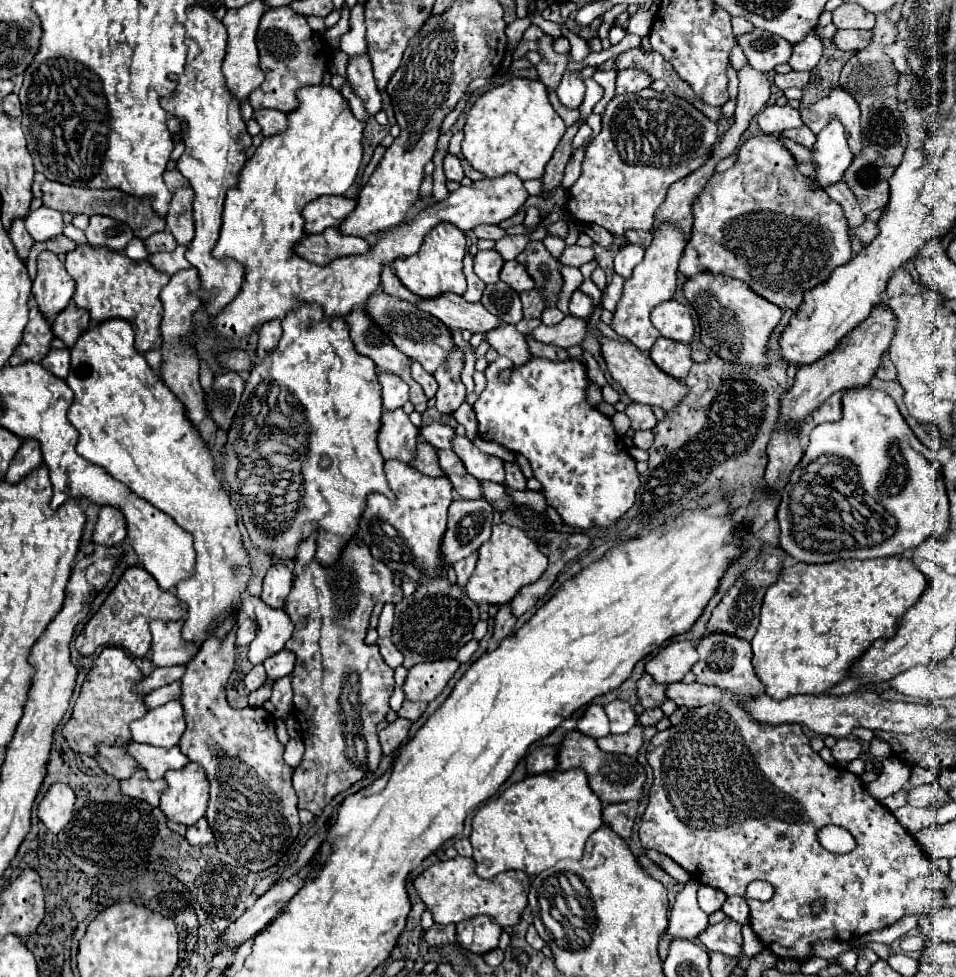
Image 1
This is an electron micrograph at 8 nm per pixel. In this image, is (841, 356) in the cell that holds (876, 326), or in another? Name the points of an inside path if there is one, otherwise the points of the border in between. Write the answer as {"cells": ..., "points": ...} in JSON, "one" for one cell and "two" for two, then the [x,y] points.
{"cells":"one","points":[[858,352]]}

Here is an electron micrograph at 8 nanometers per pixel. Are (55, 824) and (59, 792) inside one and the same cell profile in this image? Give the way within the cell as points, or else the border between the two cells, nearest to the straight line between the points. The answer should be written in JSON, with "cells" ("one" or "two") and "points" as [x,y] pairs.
{"cells":"one","points":[[58,808]]}

